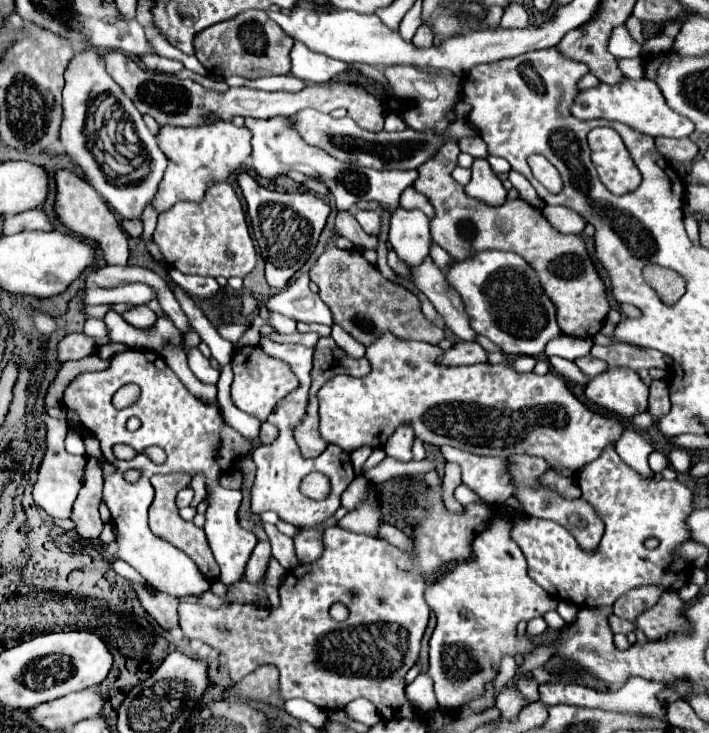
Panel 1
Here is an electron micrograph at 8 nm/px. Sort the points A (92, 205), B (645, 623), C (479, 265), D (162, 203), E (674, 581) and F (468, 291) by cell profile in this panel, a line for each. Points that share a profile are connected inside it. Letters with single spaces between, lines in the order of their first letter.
A
B
C F
D
E

